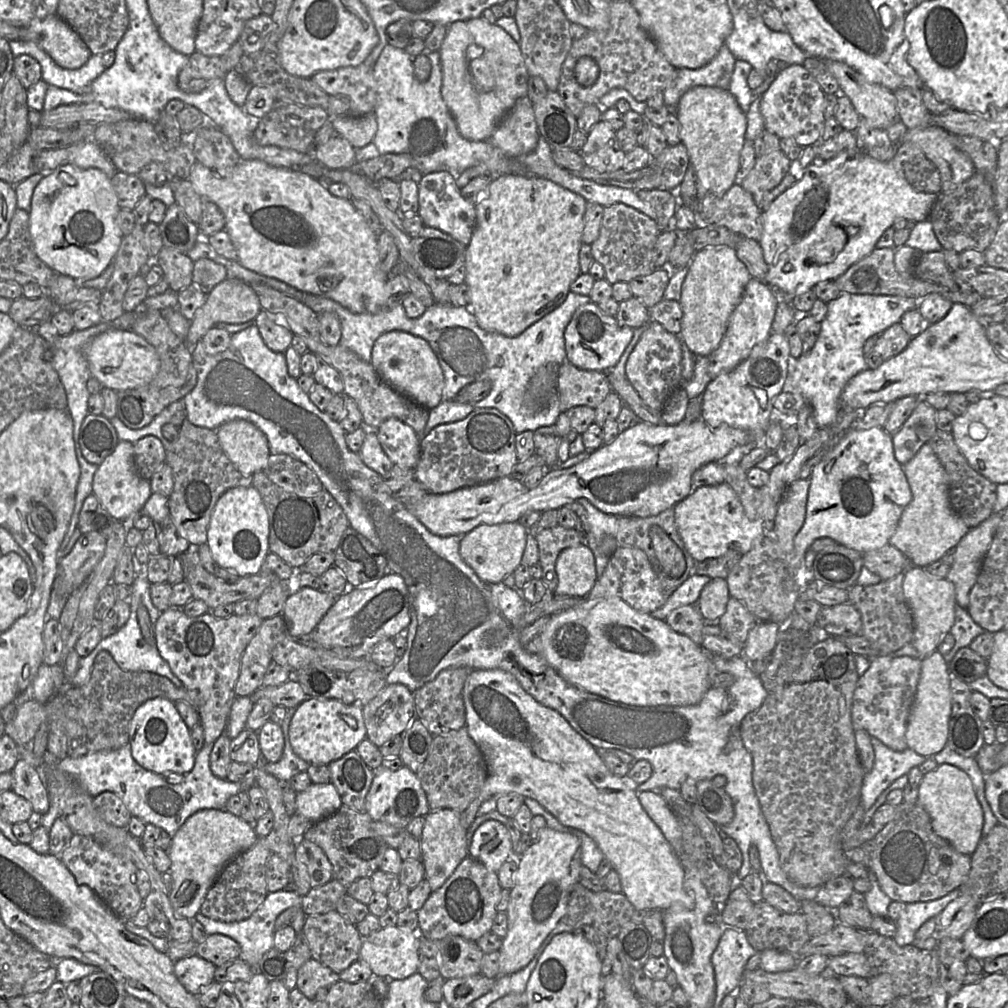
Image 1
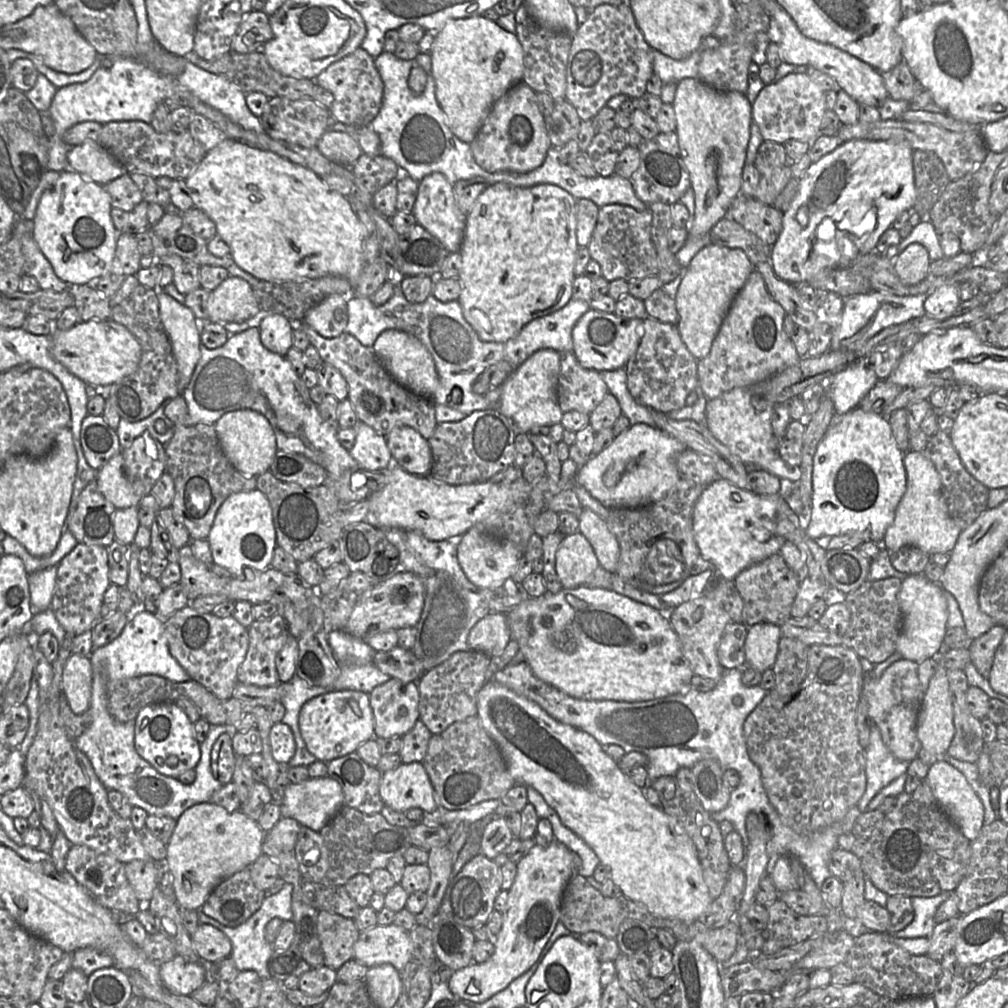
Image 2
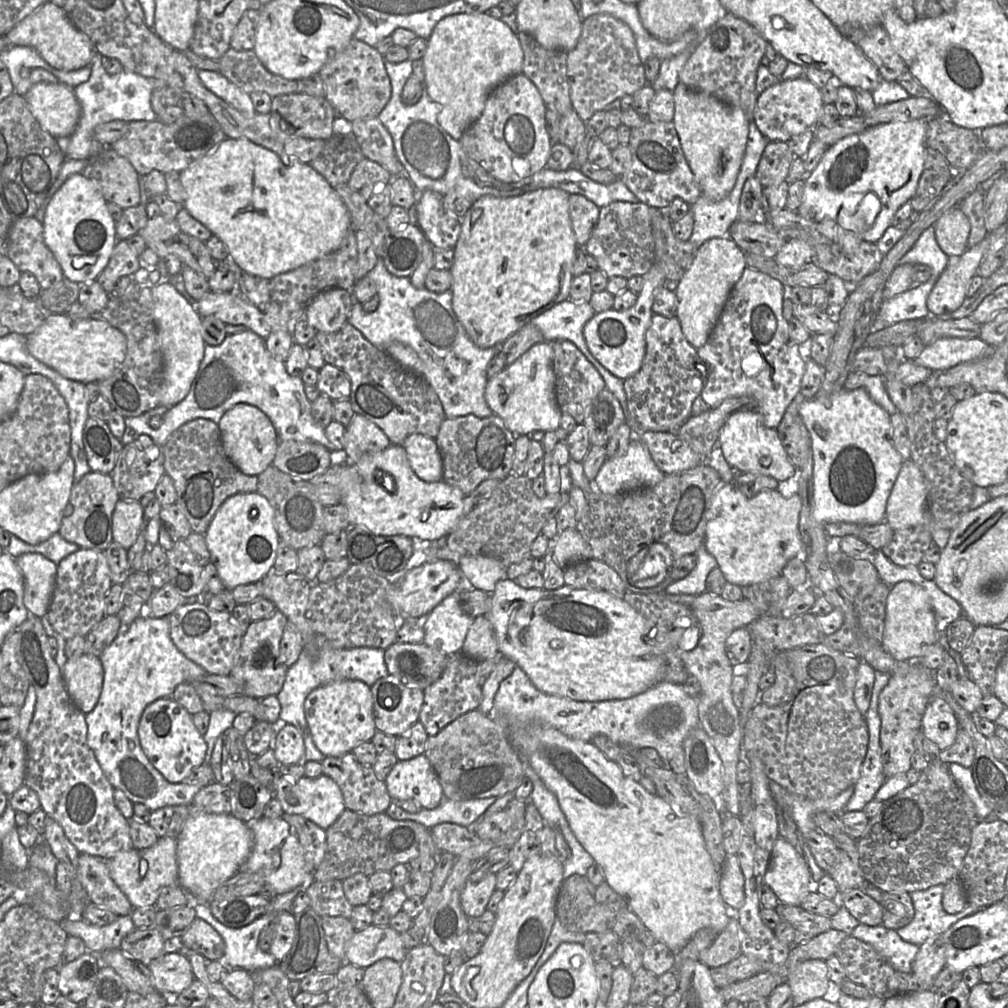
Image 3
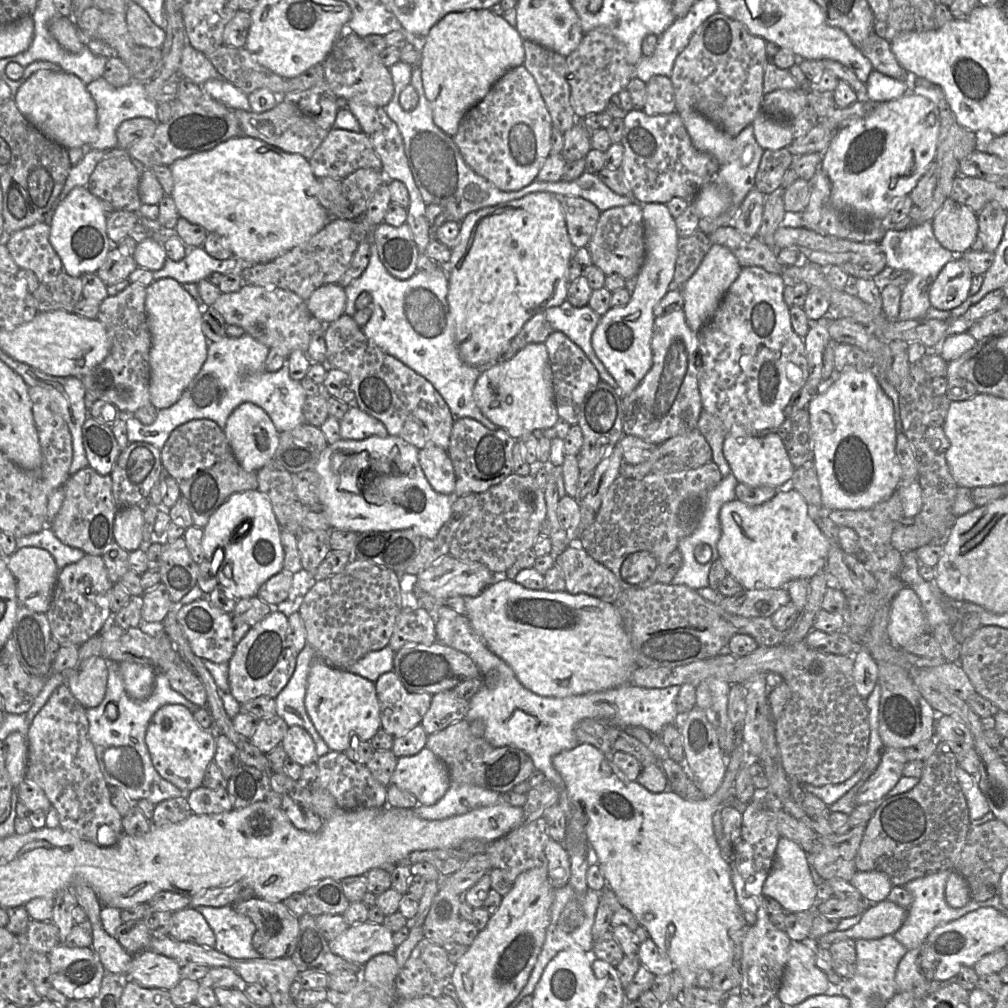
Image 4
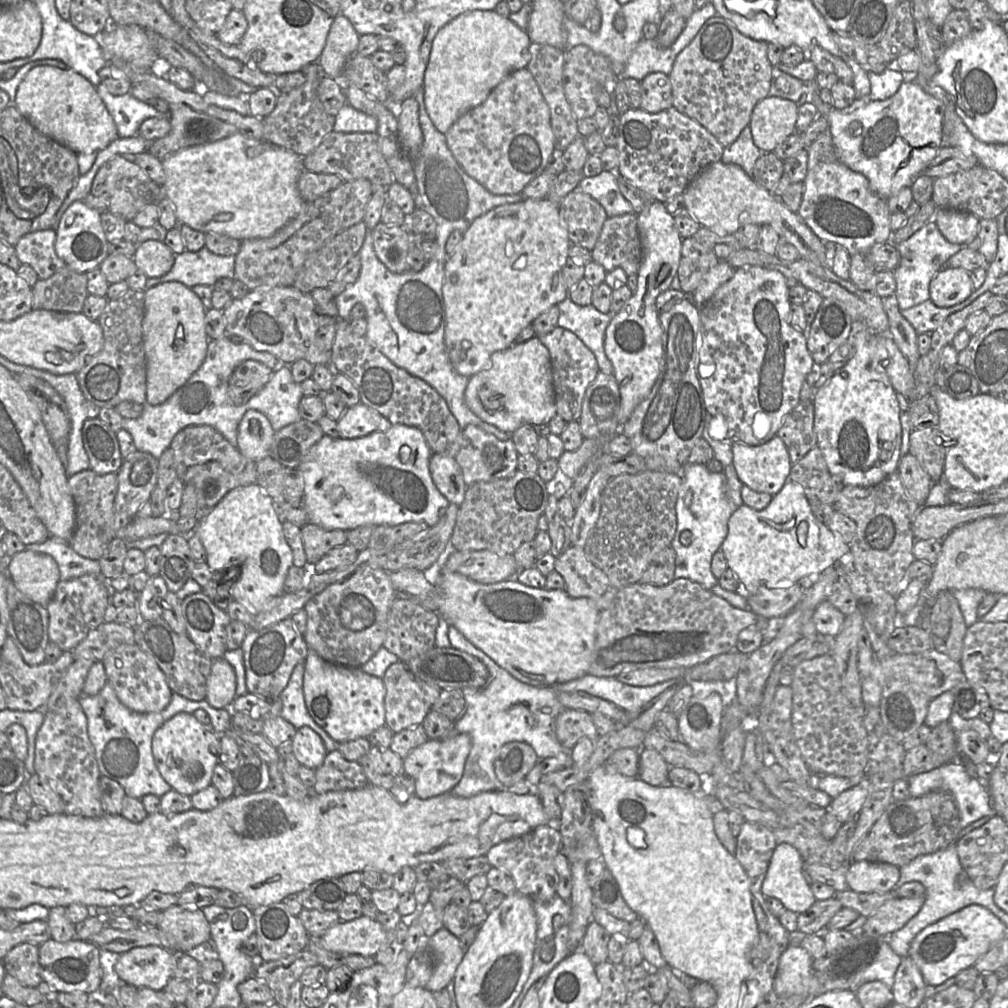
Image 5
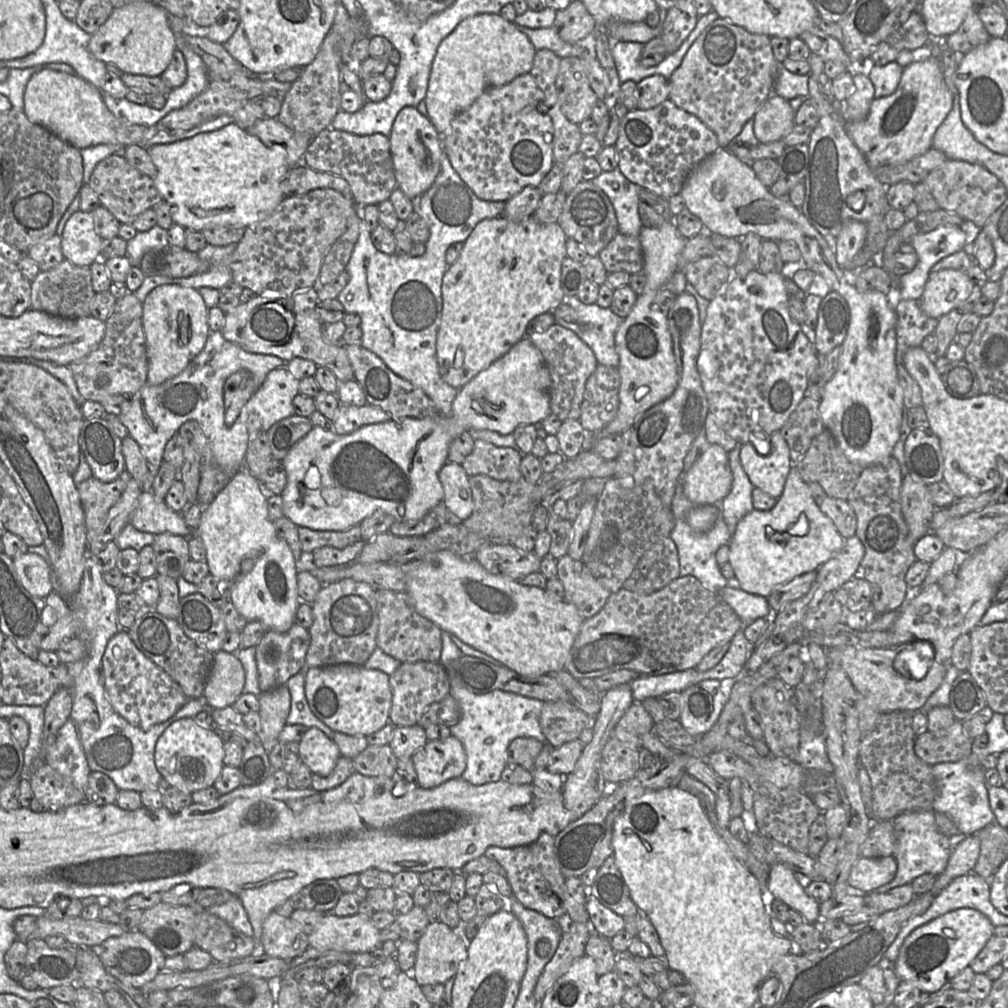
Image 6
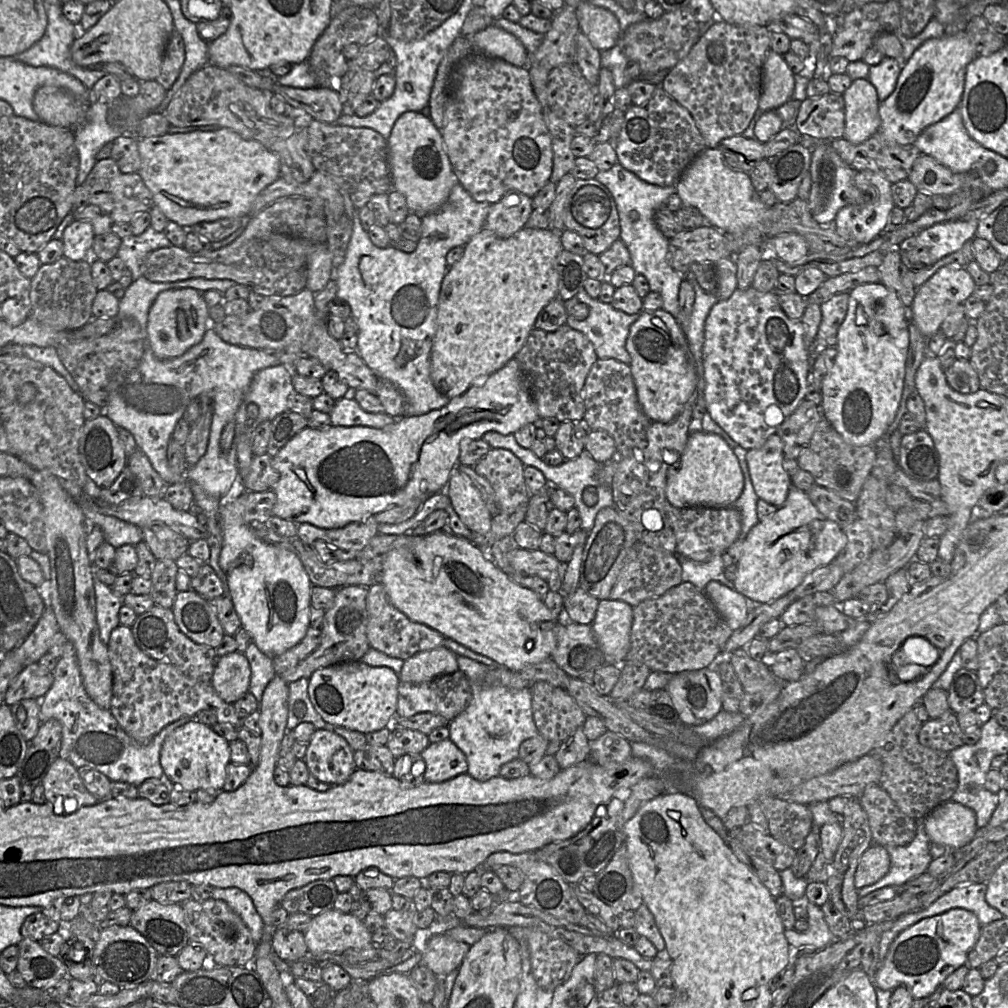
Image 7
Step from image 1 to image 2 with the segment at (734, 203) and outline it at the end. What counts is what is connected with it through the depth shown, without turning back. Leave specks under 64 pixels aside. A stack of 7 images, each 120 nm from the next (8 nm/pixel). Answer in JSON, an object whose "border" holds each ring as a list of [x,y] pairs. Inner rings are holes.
{"border":[[[742,193],[732,201],[725,217],[742,225],[768,246],[776,242],[782,230],[783,211]]]}

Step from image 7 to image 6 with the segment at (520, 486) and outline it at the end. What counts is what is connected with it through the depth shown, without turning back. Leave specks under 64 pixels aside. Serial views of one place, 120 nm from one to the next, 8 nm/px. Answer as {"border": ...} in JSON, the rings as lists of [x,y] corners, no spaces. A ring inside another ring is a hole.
{"border":[[[477,439],[474,442],[472,452],[464,459],[461,464],[468,476],[486,475],[499,481],[519,481],[524,478],[520,465],[522,459],[521,451],[510,447],[497,447],[484,440]]]}

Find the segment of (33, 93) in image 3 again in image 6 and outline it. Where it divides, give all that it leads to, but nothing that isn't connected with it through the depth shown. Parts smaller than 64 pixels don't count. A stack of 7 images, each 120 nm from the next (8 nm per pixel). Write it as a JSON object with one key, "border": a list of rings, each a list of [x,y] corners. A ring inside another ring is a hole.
{"border":[[[50,69],[33,74],[25,88],[23,112],[29,121],[79,150],[98,144],[142,146],[148,138],[149,127],[122,124],[105,105],[101,90],[77,74]]]}

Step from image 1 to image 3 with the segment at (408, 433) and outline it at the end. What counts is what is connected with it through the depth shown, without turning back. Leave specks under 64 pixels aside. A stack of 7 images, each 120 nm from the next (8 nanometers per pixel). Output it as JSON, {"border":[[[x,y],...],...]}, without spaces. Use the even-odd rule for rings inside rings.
{"border":[[[416,433],[407,436],[401,445],[406,451],[410,467],[421,480],[442,481],[442,458],[434,439]]]}

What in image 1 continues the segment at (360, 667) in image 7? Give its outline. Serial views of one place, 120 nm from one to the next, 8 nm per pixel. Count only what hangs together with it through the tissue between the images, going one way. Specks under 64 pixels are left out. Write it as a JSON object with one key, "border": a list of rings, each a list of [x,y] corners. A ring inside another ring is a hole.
{"border":[[[308,698],[296,708],[289,727],[289,740],[294,753],[311,765],[329,765],[355,750],[365,738],[363,707],[336,699]]]}

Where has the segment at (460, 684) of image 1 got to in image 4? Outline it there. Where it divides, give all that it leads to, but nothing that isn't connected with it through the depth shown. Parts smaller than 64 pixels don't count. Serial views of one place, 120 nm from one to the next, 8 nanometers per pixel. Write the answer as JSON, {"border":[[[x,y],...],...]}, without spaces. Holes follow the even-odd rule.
{"border":[[[453,690],[432,695],[431,705],[420,725],[428,735],[437,733],[465,718],[469,701],[458,697]]]}

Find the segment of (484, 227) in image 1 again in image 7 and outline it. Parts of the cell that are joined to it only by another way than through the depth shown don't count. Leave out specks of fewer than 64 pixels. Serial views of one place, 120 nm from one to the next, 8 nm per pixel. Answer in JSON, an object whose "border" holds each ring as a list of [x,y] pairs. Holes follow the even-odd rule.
{"border":[[[523,227],[518,232],[507,238],[497,236],[487,228],[481,229],[477,234],[464,246],[464,251],[460,259],[451,267],[442,280],[441,289],[438,299],[438,312],[437,312],[437,328],[433,339],[433,344],[430,352],[430,376],[435,388],[442,395],[449,399],[462,395],[470,386],[476,384],[484,376],[498,371],[506,365],[506,363],[514,358],[516,354],[523,347],[529,333],[534,329],[534,324],[540,311],[558,296],[558,264],[557,258],[562,251],[563,247],[560,240],[560,233],[548,229],[535,229]]]}

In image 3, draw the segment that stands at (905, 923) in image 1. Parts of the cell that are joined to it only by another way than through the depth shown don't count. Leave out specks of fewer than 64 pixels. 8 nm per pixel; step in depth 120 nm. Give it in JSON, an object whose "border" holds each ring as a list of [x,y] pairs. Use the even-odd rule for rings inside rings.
{"border":[[[942,884],[910,893],[915,915],[908,925],[896,930],[901,939],[920,946],[929,937],[942,935],[964,917],[987,908],[967,905],[957,914],[949,914],[942,906],[943,893]]]}

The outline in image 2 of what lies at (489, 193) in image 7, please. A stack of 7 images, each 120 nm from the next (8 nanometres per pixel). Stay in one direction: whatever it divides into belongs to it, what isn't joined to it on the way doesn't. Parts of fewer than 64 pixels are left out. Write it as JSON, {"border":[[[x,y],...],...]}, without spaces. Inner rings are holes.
{"border":[[[524,81],[514,84],[493,104],[486,121],[469,145],[476,163],[491,173],[528,173],[541,166],[552,145],[544,116],[537,106],[536,92]]]}

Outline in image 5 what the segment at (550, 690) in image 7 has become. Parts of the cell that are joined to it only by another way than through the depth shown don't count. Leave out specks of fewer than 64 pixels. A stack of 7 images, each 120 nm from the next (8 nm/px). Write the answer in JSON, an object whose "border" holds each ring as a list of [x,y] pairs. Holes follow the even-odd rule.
{"border":[[[564,709],[555,719],[554,731],[566,749],[572,749],[582,737],[589,738],[594,746],[600,738],[591,714],[581,710]]]}

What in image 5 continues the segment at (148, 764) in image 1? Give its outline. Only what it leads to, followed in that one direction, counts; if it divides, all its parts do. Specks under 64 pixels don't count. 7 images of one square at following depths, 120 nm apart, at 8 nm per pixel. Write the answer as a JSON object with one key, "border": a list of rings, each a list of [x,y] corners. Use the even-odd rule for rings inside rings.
{"border":[[[177,713],[163,723],[152,738],[154,762],[163,779],[173,790],[189,797],[211,785],[220,753],[220,739],[191,713]]]}

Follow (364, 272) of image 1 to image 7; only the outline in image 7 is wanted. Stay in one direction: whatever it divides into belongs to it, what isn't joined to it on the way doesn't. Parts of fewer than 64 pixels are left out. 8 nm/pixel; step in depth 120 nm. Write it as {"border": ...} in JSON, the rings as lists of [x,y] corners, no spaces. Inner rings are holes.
{"border":[[[228,128],[142,138],[138,140],[138,150],[141,158],[138,173],[153,194],[154,204],[169,221],[176,222],[185,229],[203,221],[249,217],[258,194],[280,176],[280,160],[273,151],[256,140],[242,138]]]}

